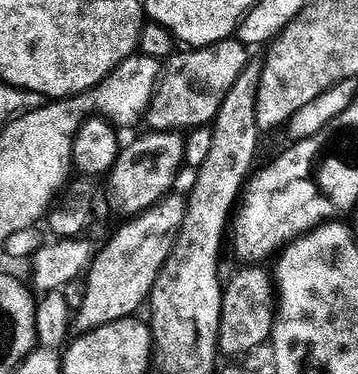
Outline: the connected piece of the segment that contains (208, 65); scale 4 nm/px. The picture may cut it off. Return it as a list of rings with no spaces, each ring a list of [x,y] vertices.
[[[238,36],[223,38],[217,42],[208,42],[204,46],[189,45],[187,48],[177,49],[163,63],[160,71],[160,80],[152,92],[152,102],[146,111],[146,122],[153,130],[171,130],[173,132],[183,131],[183,126],[195,128],[211,123],[216,113],[222,108],[222,100],[226,100],[226,92],[234,88],[238,76],[248,67],[250,61],[249,43],[242,41]]]

